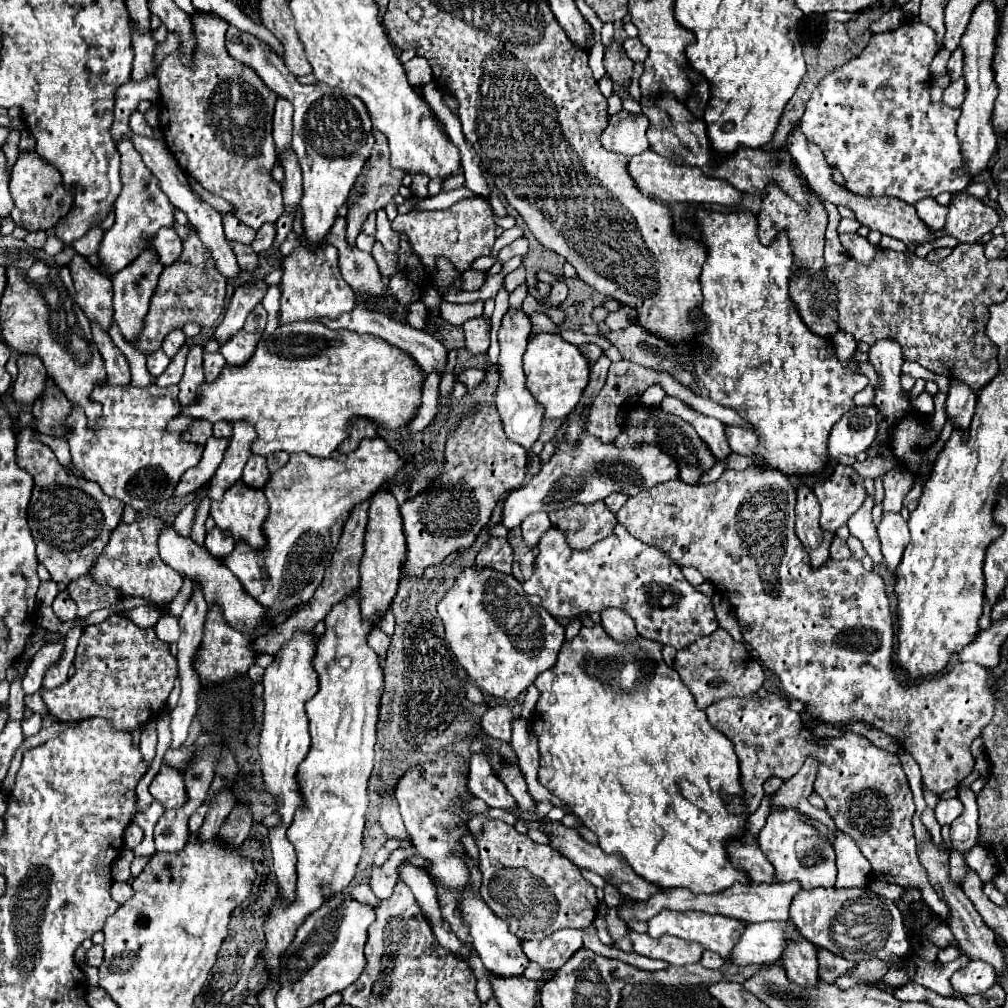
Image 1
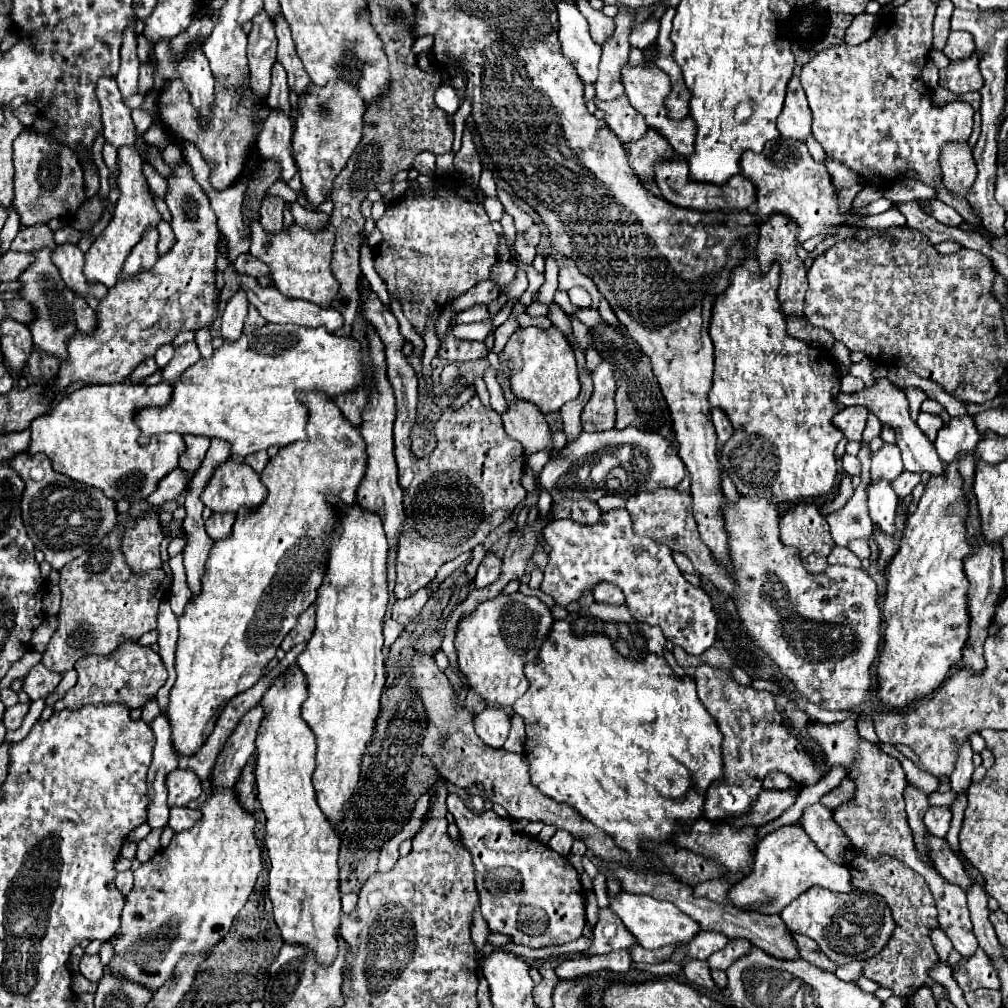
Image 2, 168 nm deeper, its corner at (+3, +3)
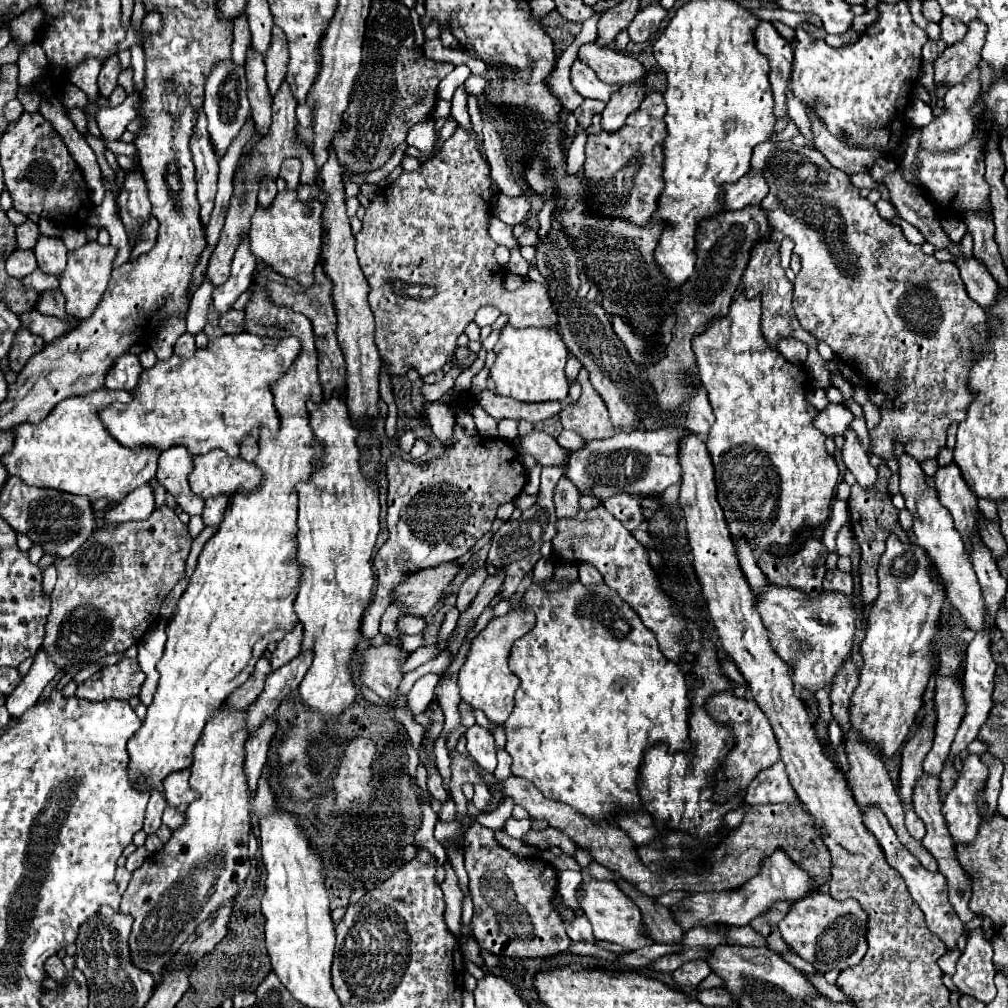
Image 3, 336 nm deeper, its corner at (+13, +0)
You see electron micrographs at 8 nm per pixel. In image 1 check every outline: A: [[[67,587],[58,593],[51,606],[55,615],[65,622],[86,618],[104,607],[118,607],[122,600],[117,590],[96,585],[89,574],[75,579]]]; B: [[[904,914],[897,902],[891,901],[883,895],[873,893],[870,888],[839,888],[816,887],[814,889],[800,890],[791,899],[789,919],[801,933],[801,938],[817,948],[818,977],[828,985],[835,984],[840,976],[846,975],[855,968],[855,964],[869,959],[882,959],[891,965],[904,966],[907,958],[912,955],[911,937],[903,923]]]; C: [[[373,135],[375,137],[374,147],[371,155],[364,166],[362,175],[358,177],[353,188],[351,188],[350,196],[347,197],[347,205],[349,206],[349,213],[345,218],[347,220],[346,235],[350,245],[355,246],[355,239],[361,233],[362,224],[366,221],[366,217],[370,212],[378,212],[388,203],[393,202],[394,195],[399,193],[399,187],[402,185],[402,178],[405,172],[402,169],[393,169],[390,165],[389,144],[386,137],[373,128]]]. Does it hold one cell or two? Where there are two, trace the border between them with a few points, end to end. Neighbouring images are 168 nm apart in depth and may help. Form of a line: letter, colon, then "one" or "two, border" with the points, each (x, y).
A: two, border (67, 589), (69, 596), (77, 607), (77, 617)
B: two, border (817, 948), (825, 948), (835, 954), (844, 956), (854, 964)
C: one

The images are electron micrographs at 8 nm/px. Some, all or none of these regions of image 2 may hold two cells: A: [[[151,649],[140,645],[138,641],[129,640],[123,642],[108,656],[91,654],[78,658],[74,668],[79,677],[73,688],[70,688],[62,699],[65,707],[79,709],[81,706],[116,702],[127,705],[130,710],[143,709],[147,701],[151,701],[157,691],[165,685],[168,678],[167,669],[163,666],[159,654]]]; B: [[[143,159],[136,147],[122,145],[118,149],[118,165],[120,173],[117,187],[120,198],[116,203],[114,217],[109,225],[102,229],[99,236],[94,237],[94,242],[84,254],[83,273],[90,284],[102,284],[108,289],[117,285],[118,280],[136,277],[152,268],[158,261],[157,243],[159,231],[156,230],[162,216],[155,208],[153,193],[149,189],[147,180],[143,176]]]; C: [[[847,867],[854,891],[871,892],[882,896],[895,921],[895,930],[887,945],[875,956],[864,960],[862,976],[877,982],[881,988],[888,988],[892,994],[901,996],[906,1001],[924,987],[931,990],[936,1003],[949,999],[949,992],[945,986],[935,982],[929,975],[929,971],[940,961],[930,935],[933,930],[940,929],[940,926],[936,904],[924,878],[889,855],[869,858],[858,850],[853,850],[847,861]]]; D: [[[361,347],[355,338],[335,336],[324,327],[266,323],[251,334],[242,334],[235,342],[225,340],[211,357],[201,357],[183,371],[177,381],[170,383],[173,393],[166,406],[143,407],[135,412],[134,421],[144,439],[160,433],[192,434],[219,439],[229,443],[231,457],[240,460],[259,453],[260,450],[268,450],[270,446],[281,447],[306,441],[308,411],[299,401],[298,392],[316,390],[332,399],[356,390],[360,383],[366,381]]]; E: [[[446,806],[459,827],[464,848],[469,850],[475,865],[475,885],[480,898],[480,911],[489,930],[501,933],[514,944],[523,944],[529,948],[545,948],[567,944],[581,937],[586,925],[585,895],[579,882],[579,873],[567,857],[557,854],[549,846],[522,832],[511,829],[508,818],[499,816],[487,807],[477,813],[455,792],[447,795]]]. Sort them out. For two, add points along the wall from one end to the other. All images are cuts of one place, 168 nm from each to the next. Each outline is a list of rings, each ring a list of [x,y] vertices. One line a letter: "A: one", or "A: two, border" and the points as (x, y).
A: one
B: two, border (155, 228), (150, 227), (128, 253), (119, 272), (120, 277)
C: one
D: one
E: one

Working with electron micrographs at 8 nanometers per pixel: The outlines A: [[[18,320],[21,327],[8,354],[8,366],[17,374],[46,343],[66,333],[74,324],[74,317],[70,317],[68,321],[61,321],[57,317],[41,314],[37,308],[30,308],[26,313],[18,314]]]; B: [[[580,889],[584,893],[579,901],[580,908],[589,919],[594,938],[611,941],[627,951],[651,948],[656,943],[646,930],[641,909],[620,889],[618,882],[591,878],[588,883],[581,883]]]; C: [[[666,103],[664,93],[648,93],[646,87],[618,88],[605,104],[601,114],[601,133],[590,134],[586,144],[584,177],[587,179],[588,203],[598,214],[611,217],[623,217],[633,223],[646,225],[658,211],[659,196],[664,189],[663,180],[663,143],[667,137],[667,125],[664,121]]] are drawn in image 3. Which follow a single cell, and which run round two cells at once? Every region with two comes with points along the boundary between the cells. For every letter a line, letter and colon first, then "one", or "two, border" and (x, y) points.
A: two, border (21, 327), (24, 326), (30, 332), (38, 334), (45, 343)
B: one
C: two, border (647, 91), (644, 99), (627, 116), (623, 128), (610, 133), (602, 132)

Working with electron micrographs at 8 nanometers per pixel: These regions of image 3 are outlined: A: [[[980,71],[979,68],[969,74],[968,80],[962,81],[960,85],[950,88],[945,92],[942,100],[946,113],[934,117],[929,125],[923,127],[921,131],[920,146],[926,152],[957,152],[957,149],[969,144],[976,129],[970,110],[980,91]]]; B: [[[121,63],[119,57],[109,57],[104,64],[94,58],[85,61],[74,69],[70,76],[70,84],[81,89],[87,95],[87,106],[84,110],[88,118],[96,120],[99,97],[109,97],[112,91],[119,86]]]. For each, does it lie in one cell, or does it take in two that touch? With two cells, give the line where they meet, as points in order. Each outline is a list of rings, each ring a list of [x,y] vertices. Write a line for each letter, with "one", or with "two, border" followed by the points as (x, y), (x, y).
A: one
B: two, border (102, 64), (97, 78), (98, 92), (101, 96)

